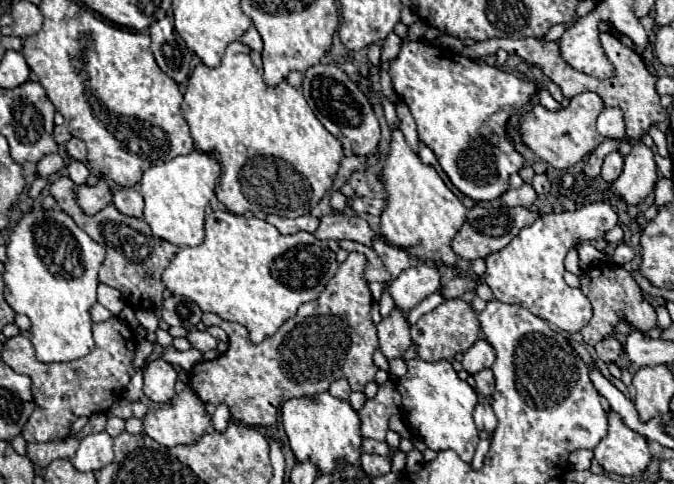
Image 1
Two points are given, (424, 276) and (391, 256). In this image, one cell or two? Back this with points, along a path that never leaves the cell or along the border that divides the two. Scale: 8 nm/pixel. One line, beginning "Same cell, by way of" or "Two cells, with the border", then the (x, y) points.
Two cells, with the border (392, 280), (395, 280), (405, 269), (410, 269), (411, 267), (416, 267), (419, 265), (429, 263)

